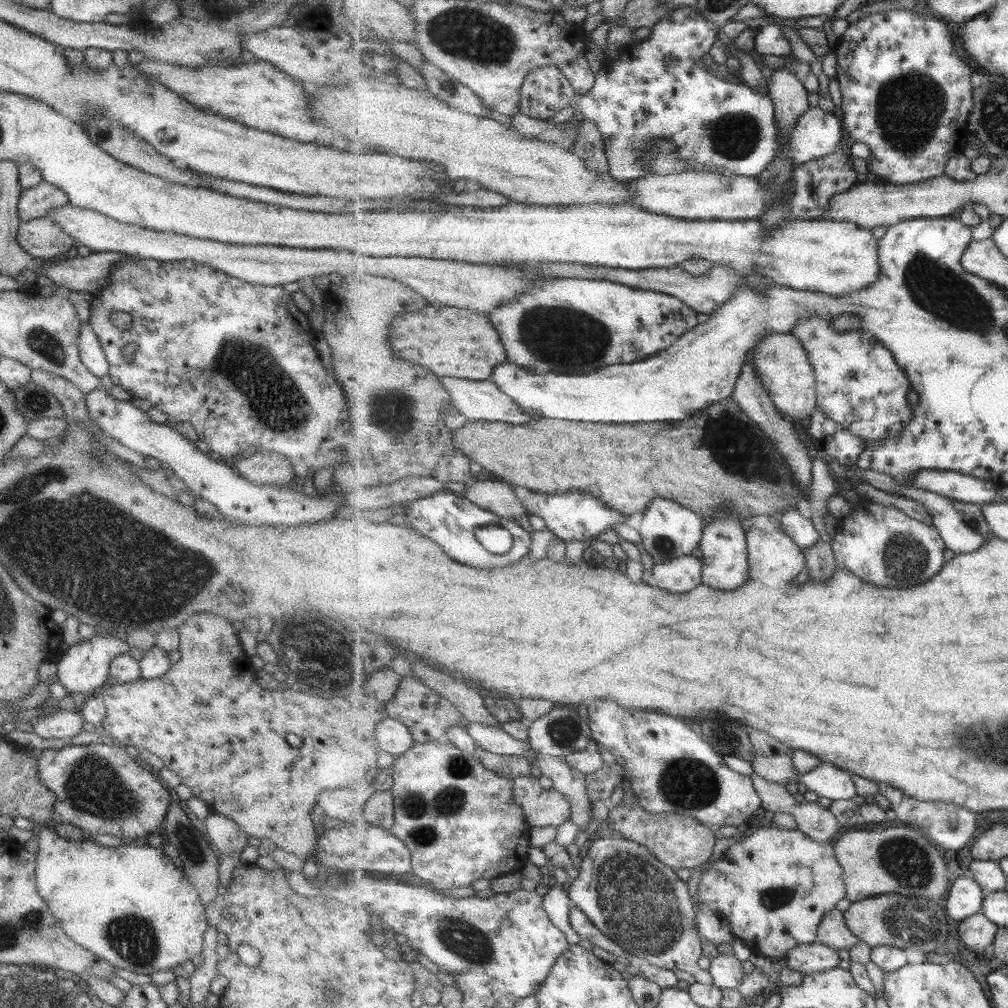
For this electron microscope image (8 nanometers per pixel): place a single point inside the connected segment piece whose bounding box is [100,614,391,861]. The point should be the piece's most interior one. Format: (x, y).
(207, 718)

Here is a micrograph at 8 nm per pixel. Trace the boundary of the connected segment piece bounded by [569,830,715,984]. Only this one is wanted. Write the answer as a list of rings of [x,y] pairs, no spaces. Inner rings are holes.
[[[604,830],[604,835],[600,839],[593,842],[589,854],[582,861],[579,861],[578,867],[580,869],[580,874],[570,887],[570,897],[572,897],[574,904],[586,912],[594,921],[594,924],[596,924],[596,926],[598,926],[598,928],[600,928],[600,930],[602,930],[611,940],[614,940],[616,944],[622,946],[626,952],[630,952],[630,954],[634,954],[642,960],[648,960],[648,962],[664,966],[666,969],[684,970],[692,975],[696,974],[696,976],[700,978],[700,982],[715,984],[715,978],[711,971],[704,972],[700,964],[701,958],[704,956],[704,948],[702,948],[704,942],[702,942],[701,930],[697,921],[699,910],[697,910],[696,907],[694,908],[694,898],[692,898],[692,894],[690,894],[690,886],[676,875],[675,868],[672,868],[670,864],[666,864],[663,860],[660,860],[646,845],[628,840],[617,833],[607,830]]]

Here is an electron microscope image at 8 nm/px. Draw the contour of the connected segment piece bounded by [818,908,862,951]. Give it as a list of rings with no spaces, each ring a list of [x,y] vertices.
[[[830,911],[822,923],[818,942],[838,950],[850,951],[862,940],[851,930],[844,911]]]

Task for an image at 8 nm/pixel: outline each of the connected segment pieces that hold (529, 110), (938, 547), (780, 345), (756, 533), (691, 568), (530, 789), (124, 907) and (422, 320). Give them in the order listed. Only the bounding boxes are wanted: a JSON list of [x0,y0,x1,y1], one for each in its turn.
[[520,6,845,182],[832,499,949,588],[754,333,819,420],[747,526,808,588],[653,556,705,593],[515,775,572,826],[35,824,208,975],[390,305,509,381]]

